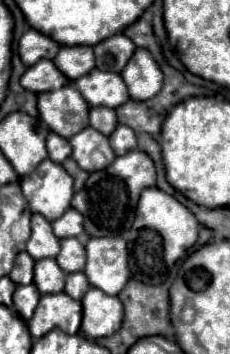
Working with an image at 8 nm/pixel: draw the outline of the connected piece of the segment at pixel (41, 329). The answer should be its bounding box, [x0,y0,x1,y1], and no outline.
[29,292,81,338]

